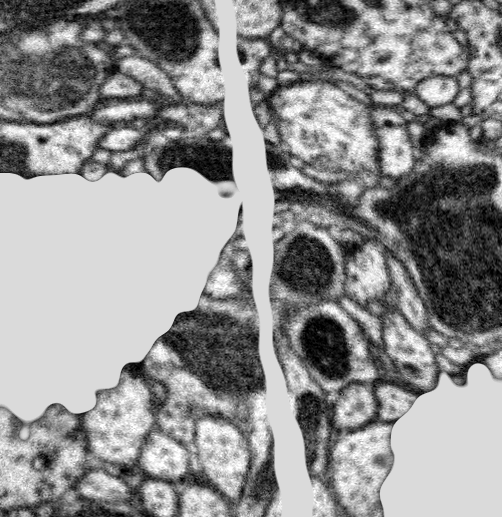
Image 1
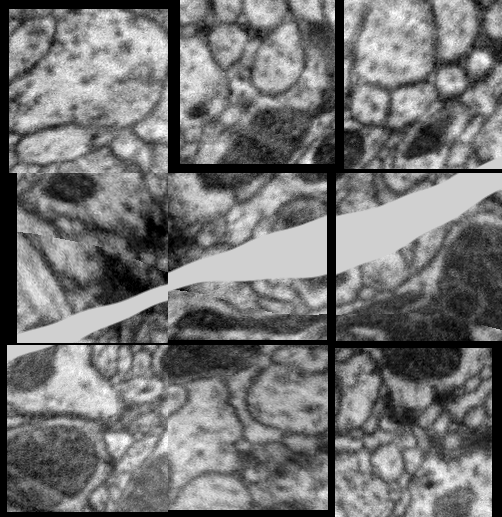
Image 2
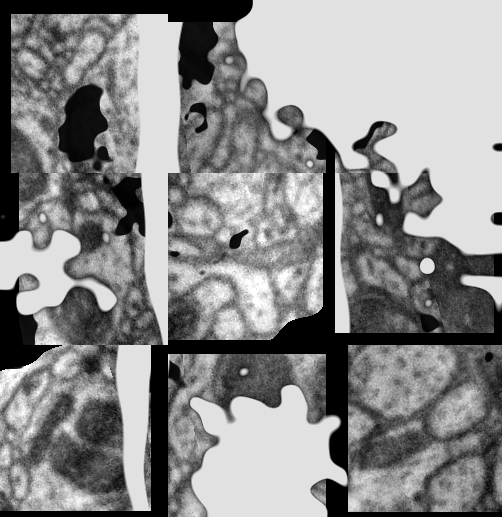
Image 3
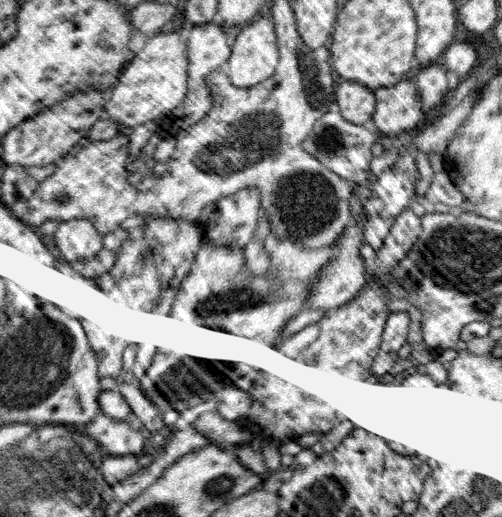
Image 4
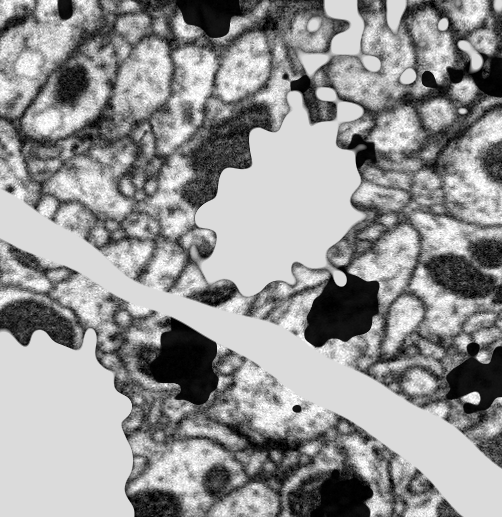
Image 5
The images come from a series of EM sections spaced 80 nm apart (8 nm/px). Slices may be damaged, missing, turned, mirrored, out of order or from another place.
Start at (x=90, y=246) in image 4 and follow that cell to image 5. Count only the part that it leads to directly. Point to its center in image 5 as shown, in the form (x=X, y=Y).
(x=71, y=222)

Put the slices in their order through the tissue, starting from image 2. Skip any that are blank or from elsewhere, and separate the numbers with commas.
2, 1, 4, 3, 5

